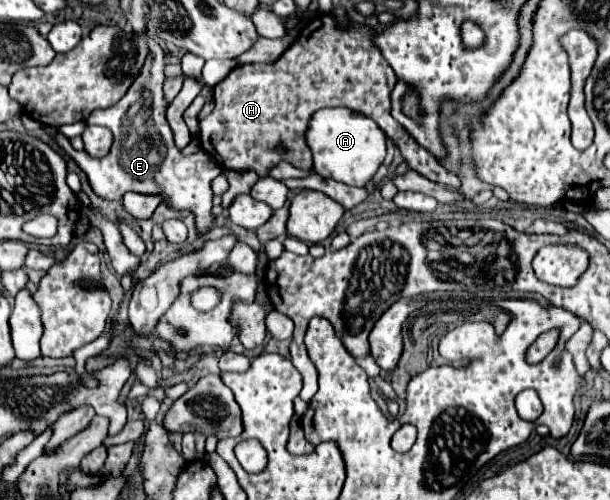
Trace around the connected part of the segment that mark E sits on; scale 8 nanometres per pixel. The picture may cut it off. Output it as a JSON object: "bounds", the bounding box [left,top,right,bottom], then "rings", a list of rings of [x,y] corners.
{"bounds":[56,36,222,234],"rings":[[[144,36],[148,42],[148,58],[140,70],[140,74],[136,76],[136,80],[132,82],[132,86],[128,88],[126,96],[116,102],[114,106],[106,108],[106,110],[96,110],[96,124],[98,126],[106,126],[112,130],[114,134],[114,144],[108,156],[104,158],[92,158],[86,152],[76,152],[70,144],[68,138],[62,136],[60,132],[56,132],[56,140],[58,144],[66,150],[68,156],[72,156],[78,166],[88,174],[88,180],[94,188],[94,192],[106,200],[120,200],[126,192],[144,192],[144,194],[164,194],[164,200],[178,210],[192,210],[196,214],[196,226],[198,232],[204,234],[210,230],[212,226],[212,188],[210,182],[222,172],[222,168],[216,164],[216,160],[200,150],[196,154],[192,154],[192,160],[186,160],[186,156],[182,156],[182,152],[174,146],[174,138],[172,138],[172,130],[166,122],[166,100],[164,100],[164,92],[162,92],[162,84],[164,84],[164,52],[162,48],[150,40],[148,36]]]}

